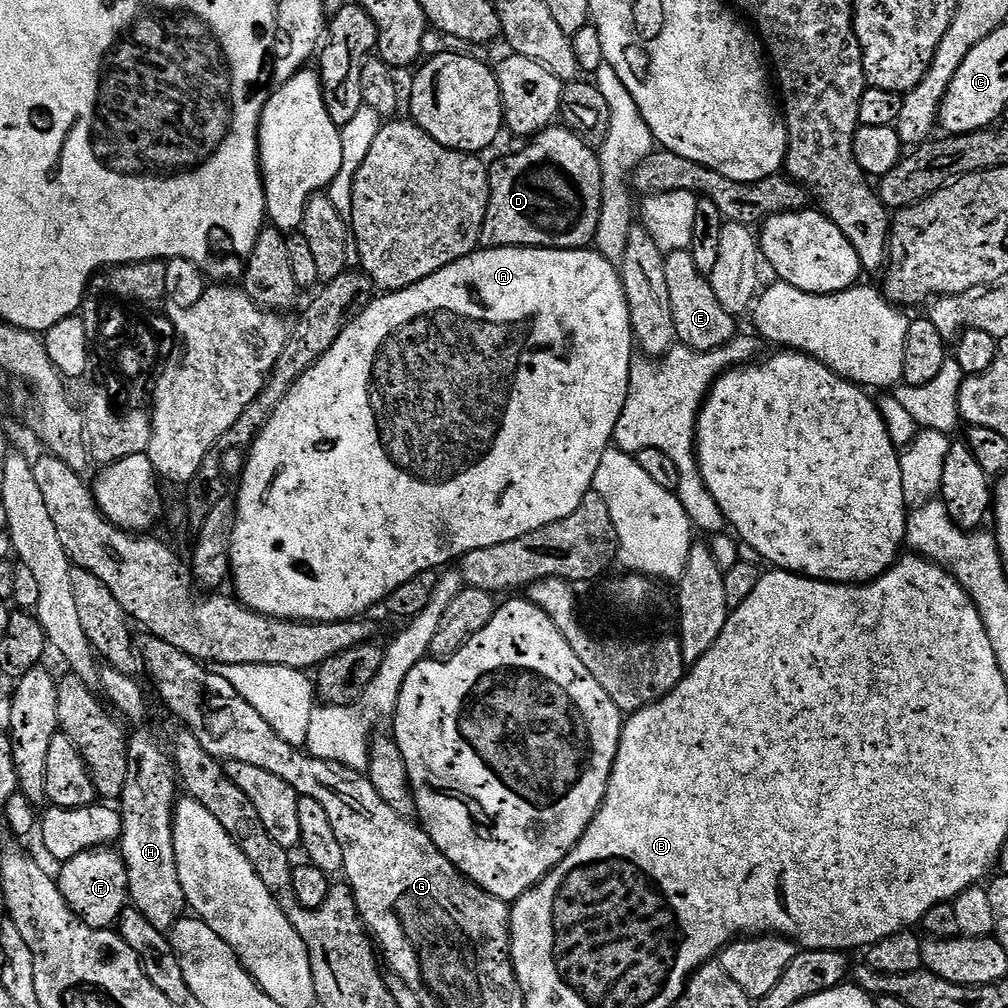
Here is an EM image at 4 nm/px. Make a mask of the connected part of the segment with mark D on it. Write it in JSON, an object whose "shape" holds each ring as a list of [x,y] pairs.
{"shape":[[[549,126],[543,132],[531,137],[521,152],[494,163],[488,169],[488,213],[482,226],[480,248],[586,248],[595,241],[598,230],[598,214],[602,210],[602,170],[597,149],[582,142],[570,129],[563,126]]]}

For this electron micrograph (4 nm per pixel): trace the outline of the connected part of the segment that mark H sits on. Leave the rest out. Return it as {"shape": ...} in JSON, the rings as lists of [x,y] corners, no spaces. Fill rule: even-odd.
{"shape":[[[144,730],[133,731],[128,738],[126,786],[118,801],[122,818],[118,851],[124,857],[131,907],[137,908],[150,926],[168,934],[188,908],[186,894],[182,894],[182,882],[178,882],[172,833],[178,777],[169,749],[164,749],[150,733],[140,731]]]}

